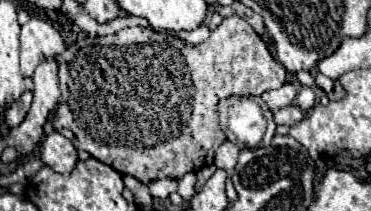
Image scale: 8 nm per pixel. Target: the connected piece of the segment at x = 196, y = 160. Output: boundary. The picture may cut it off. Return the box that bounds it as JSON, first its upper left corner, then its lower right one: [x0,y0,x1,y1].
[53,16,287,184]

